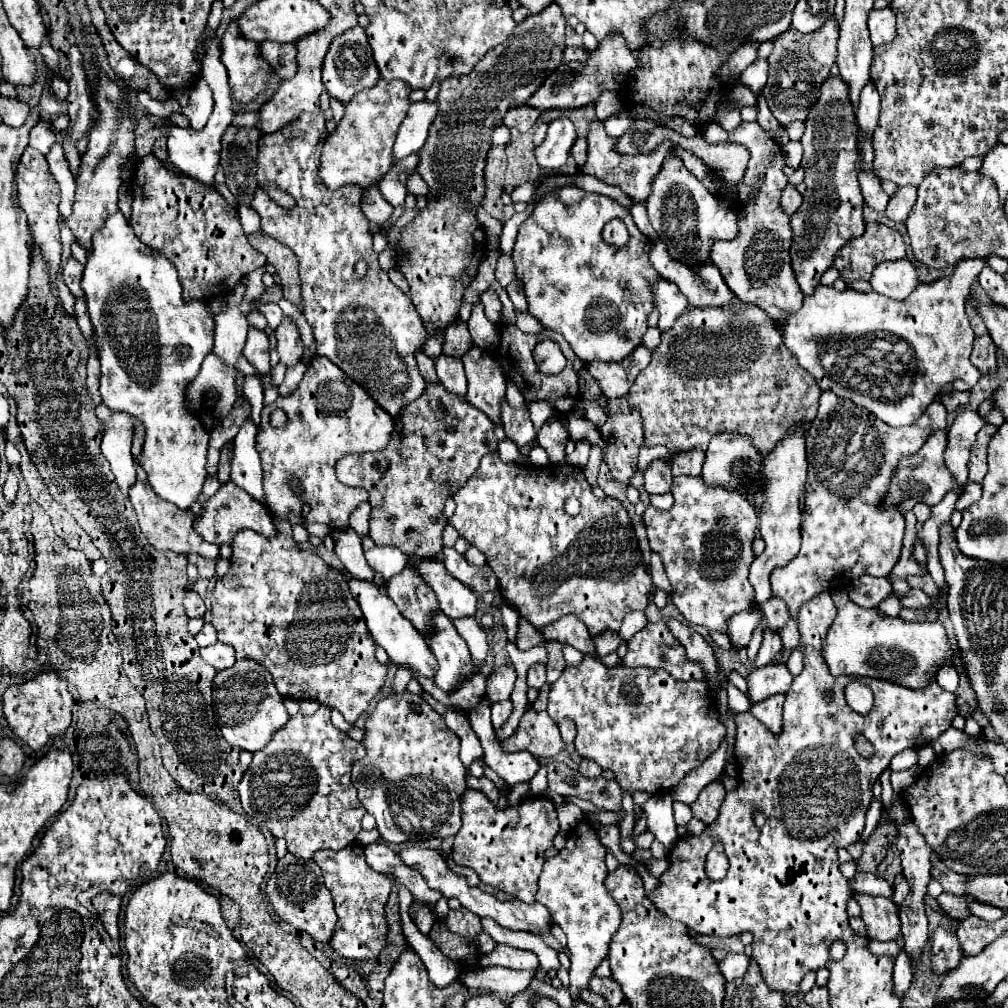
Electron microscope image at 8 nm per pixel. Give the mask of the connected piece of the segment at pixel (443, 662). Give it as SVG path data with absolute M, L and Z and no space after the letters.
M440 610L432 614L432 634L426 636L426 642L440 666L434 680L444 692L458 688L462 682L472 678L468 646L456 632L452 620Z

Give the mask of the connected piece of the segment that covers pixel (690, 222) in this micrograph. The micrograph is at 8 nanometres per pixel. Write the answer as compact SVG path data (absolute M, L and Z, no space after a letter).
M674 154L666 158L660 174L654 178L646 208L652 228L668 246L668 254L686 266L702 266L704 262L710 262L712 242L730 240L738 234L736 204L732 206L730 202L716 200L716 196L712 196Z

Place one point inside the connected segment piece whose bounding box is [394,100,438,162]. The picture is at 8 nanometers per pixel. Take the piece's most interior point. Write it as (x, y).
(414, 130)

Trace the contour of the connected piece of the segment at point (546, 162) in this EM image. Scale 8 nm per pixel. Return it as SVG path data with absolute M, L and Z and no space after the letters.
M558 118L550 122L546 140L536 148L536 162L544 170L558 170L566 164L568 154L576 142L574 124L568 118Z

